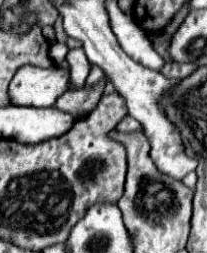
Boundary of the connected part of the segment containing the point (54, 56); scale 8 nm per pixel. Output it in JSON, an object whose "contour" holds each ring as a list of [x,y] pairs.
{"contour":[[[52,43],[52,45],[50,45],[50,51],[48,51],[48,57],[50,57],[56,65],[60,65],[60,63],[66,59],[66,53],[68,53],[68,47],[66,47],[64,43]]]}

